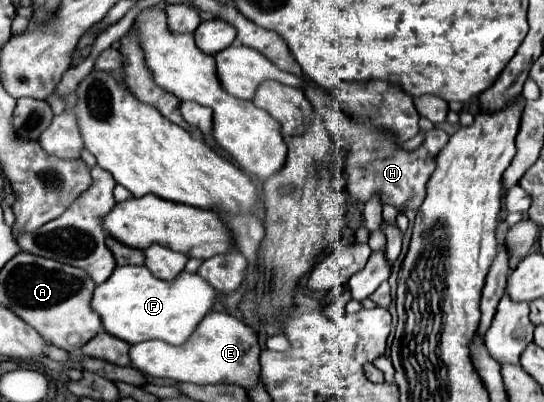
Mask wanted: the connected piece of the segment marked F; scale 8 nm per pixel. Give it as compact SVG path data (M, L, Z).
M144 265L116 267L102 285L96 285L92 297L92 309L100 315L104 331L130 345L150 339L182 345L210 311L212 303L214 291L198 275L182 271L174 281L160 281Z

